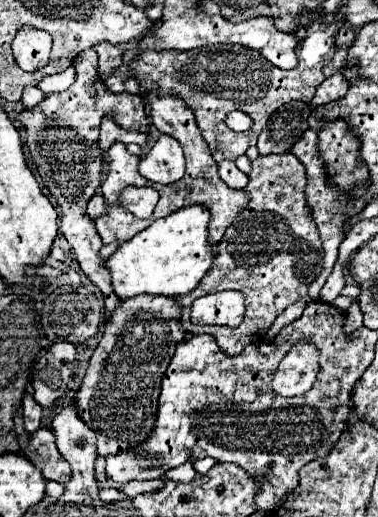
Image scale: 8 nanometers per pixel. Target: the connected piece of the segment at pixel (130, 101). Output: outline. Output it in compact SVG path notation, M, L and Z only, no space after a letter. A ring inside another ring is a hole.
M87 49L83 53L83 63L77 63L75 83L63 93L53 93L45 97L37 107L21 111L17 119L27 129L27 147L39 169L43 185L49 189L53 199L59 201L61 231L71 243L83 273L101 289L105 297L105 315L109 319L121 299L113 293L111 273L105 261L99 257L99 249L103 247L101 237L95 229L95 223L87 217L85 211L95 189L101 185L103 151L99 147L99 123L107 115L111 115L115 123L123 129L149 133L149 119L141 95L129 97L129 93L107 91L97 73L97 53L93 49Z

